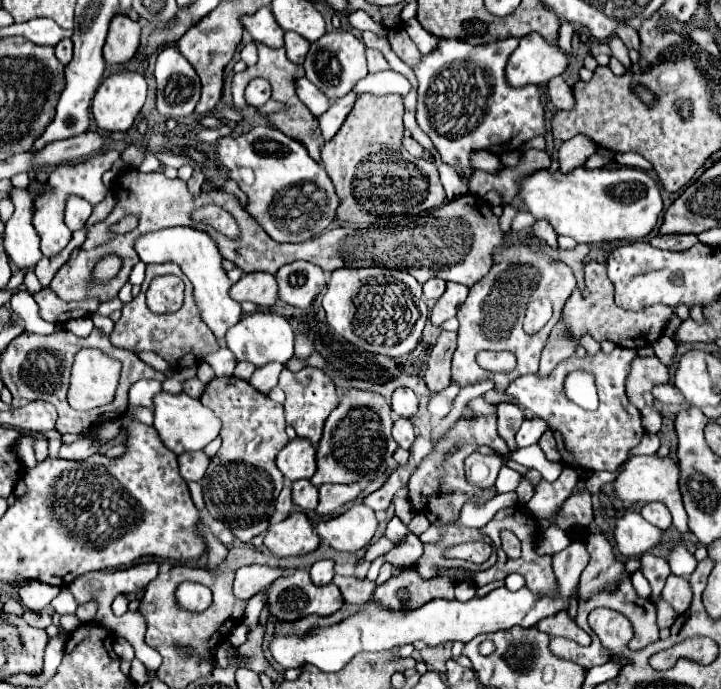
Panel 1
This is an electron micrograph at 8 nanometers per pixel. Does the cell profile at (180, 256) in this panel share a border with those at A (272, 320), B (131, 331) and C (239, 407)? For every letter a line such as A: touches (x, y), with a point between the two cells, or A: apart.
A: touches (232, 326)
B: touches (192, 293)
C: apart

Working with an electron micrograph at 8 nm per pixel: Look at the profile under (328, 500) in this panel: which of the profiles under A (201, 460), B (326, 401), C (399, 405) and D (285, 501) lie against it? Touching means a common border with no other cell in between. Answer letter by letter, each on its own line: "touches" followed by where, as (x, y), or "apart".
A: apart
B: apart
C: apart
D: apart

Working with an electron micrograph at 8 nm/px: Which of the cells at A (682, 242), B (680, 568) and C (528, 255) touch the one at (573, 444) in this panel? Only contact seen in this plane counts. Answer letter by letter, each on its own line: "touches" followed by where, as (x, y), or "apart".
A: apart
B: apart
C: touches (519, 376)

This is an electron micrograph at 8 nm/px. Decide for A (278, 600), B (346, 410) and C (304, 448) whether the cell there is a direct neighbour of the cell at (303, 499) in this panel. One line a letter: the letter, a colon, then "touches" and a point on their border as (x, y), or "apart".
A: apart
B: touches (312, 484)
C: touches (300, 479)

